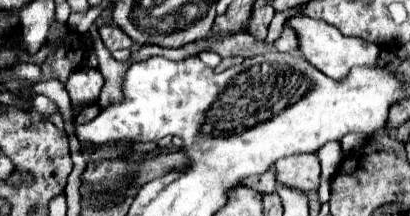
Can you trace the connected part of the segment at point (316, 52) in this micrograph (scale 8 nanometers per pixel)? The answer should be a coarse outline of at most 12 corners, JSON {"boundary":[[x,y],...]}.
{"boundary":[[292,16],[302,56],[332,80],[374,66],[380,48]]}

